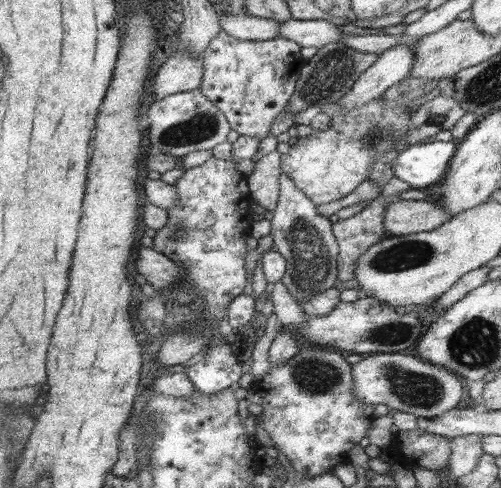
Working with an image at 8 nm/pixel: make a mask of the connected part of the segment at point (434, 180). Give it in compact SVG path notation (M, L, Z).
M437 140L407 146L393 158L393 174L413 189L430 191L447 173L456 147L457 142Z

